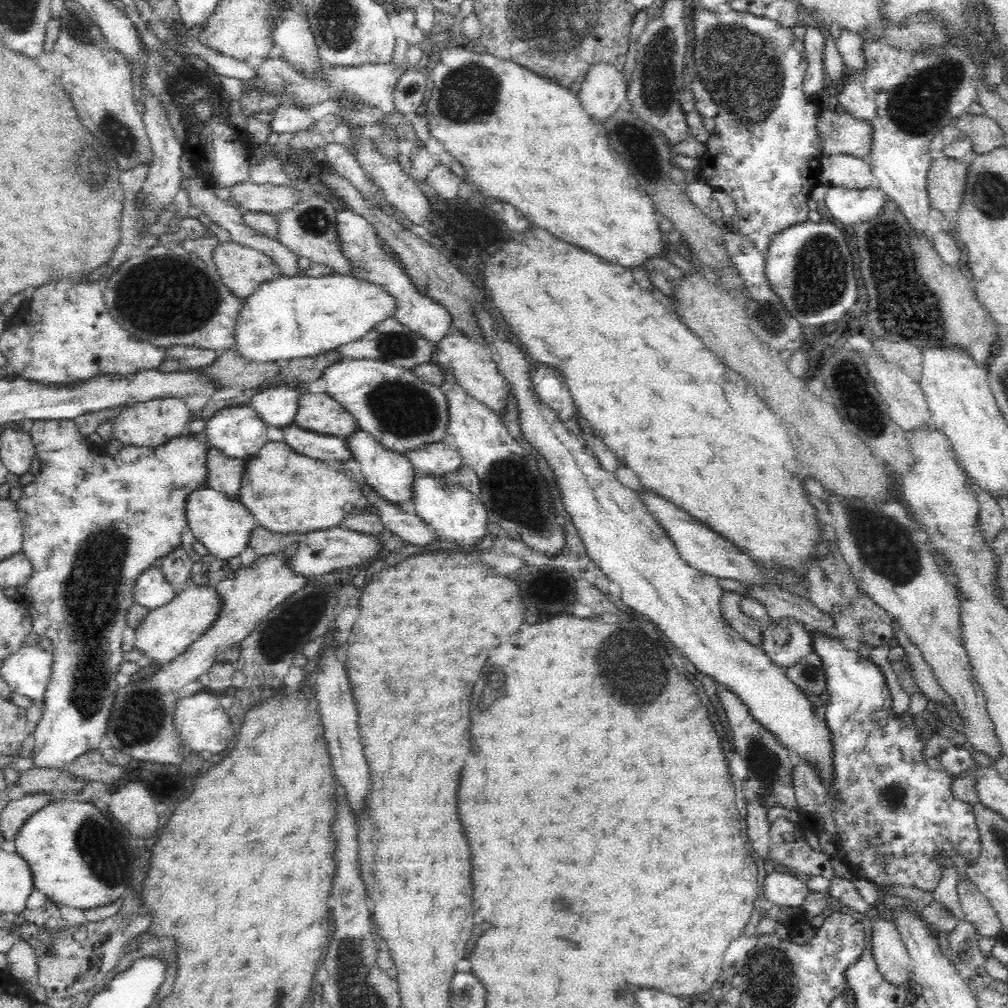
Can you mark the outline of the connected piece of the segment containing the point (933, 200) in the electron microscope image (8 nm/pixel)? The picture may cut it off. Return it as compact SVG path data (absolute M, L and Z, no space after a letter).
M946 156L931 161L927 189L930 205L940 212L956 212L964 199L969 165Z

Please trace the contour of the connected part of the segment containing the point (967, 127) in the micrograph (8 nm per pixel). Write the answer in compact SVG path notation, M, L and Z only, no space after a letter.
M962 114L957 118L955 125L959 132L966 134L972 139L973 151L978 154L992 152L994 148L1005 146L1004 130L992 118L984 115L970 116Z

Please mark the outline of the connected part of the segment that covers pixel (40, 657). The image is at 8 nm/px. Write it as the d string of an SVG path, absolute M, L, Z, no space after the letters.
M24 642L17 651L9 654L1 663L2 678L8 683L12 693L31 698L34 701L34 705L42 702L51 673L51 652L45 651L42 647L32 646L32 644L28 644L28 642Z

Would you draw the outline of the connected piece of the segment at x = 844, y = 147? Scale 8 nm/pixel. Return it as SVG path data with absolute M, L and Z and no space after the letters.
M832 107L820 112L816 124L822 137L822 158L844 153L868 159L872 150L872 122Z

